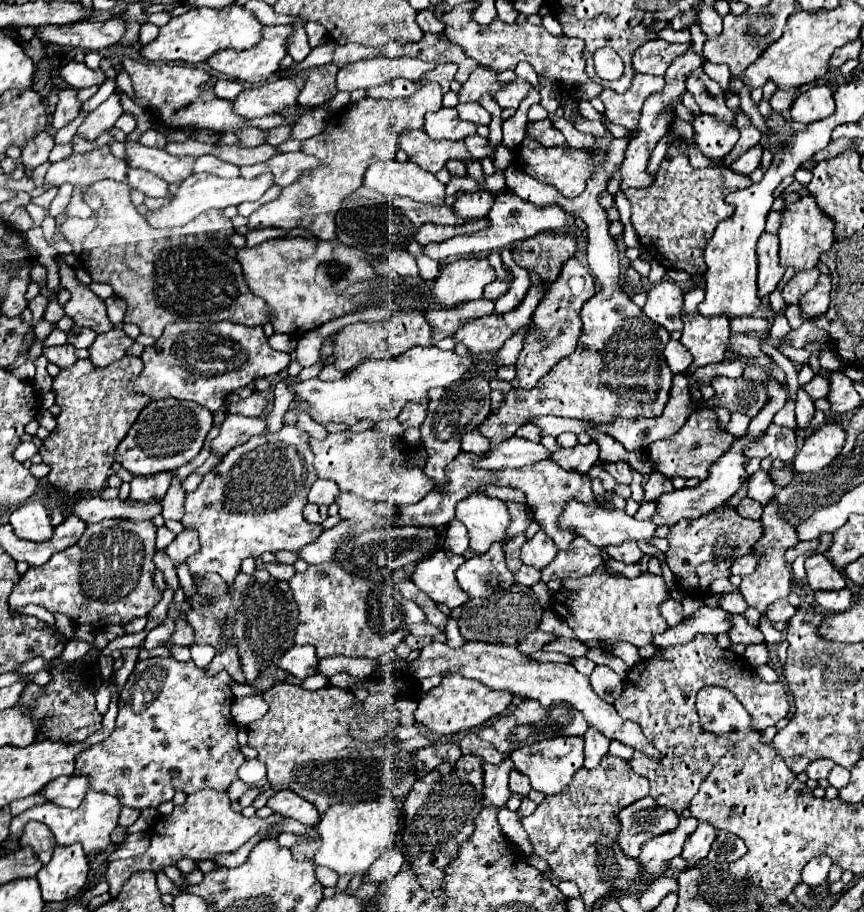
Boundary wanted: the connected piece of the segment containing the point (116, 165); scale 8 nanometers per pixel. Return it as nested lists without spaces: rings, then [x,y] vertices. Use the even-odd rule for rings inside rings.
[[[96,148],[84,154],[72,154],[66,160],[54,162],[44,178],[46,186],[60,188],[70,182],[74,186],[86,186],[102,178],[112,178],[124,182],[128,174],[128,164],[112,156],[110,148]]]

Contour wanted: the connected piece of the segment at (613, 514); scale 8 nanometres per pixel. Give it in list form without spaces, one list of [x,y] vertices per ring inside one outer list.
[[[568,502],[564,514],[560,516],[560,524],[566,528],[576,530],[578,536],[584,536],[588,542],[592,542],[594,546],[610,546],[610,544],[622,544],[626,540],[634,540],[634,542],[650,542],[656,538],[656,526],[648,520],[648,522],[638,522],[634,516],[628,516],[624,510],[606,510],[600,506],[586,506],[582,502]]]

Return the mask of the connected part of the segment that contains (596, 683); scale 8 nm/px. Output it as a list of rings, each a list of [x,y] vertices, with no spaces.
[[[596,666],[590,674],[592,690],[606,702],[614,702],[622,690],[622,676],[612,672],[608,666]]]

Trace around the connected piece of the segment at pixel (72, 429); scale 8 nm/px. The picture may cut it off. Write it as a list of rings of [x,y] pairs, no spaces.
[[[124,356],[106,368],[96,368],[90,360],[78,360],[74,366],[62,368],[54,378],[52,390],[56,392],[56,404],[60,406],[60,414],[56,416],[58,426],[42,440],[40,454],[44,464],[50,466],[48,484],[64,494],[64,498],[72,498],[78,492],[102,492],[118,444],[140,410],[150,402],[148,396],[134,392],[134,380],[142,368],[142,360],[134,356]]]

